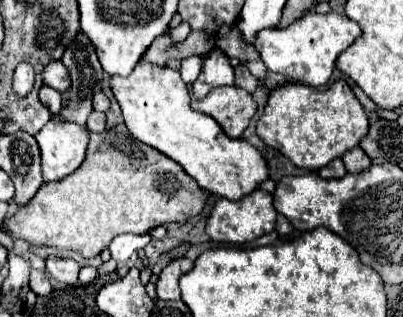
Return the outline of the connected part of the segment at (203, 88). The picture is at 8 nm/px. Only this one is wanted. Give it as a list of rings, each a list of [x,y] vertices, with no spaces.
[[[213,47],[205,57],[197,81],[193,83],[193,95],[197,99],[203,99],[211,89],[221,85],[233,85],[233,67],[229,63],[229,57],[219,47]]]

